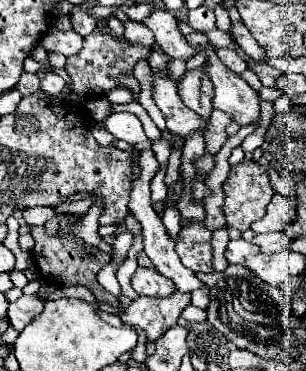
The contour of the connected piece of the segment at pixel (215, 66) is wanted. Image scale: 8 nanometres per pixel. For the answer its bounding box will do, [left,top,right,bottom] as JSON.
[195,46,261,126]

